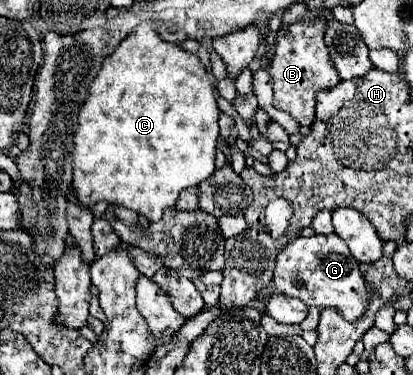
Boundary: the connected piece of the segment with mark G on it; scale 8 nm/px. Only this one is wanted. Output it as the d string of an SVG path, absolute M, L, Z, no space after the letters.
M314 235L296 237L290 241L276 259L274 285L278 293L302 299L308 307L336 307L346 319L358 319L366 307L370 293L364 285L364 277L358 269L358 261L350 255L350 249L338 235Z

